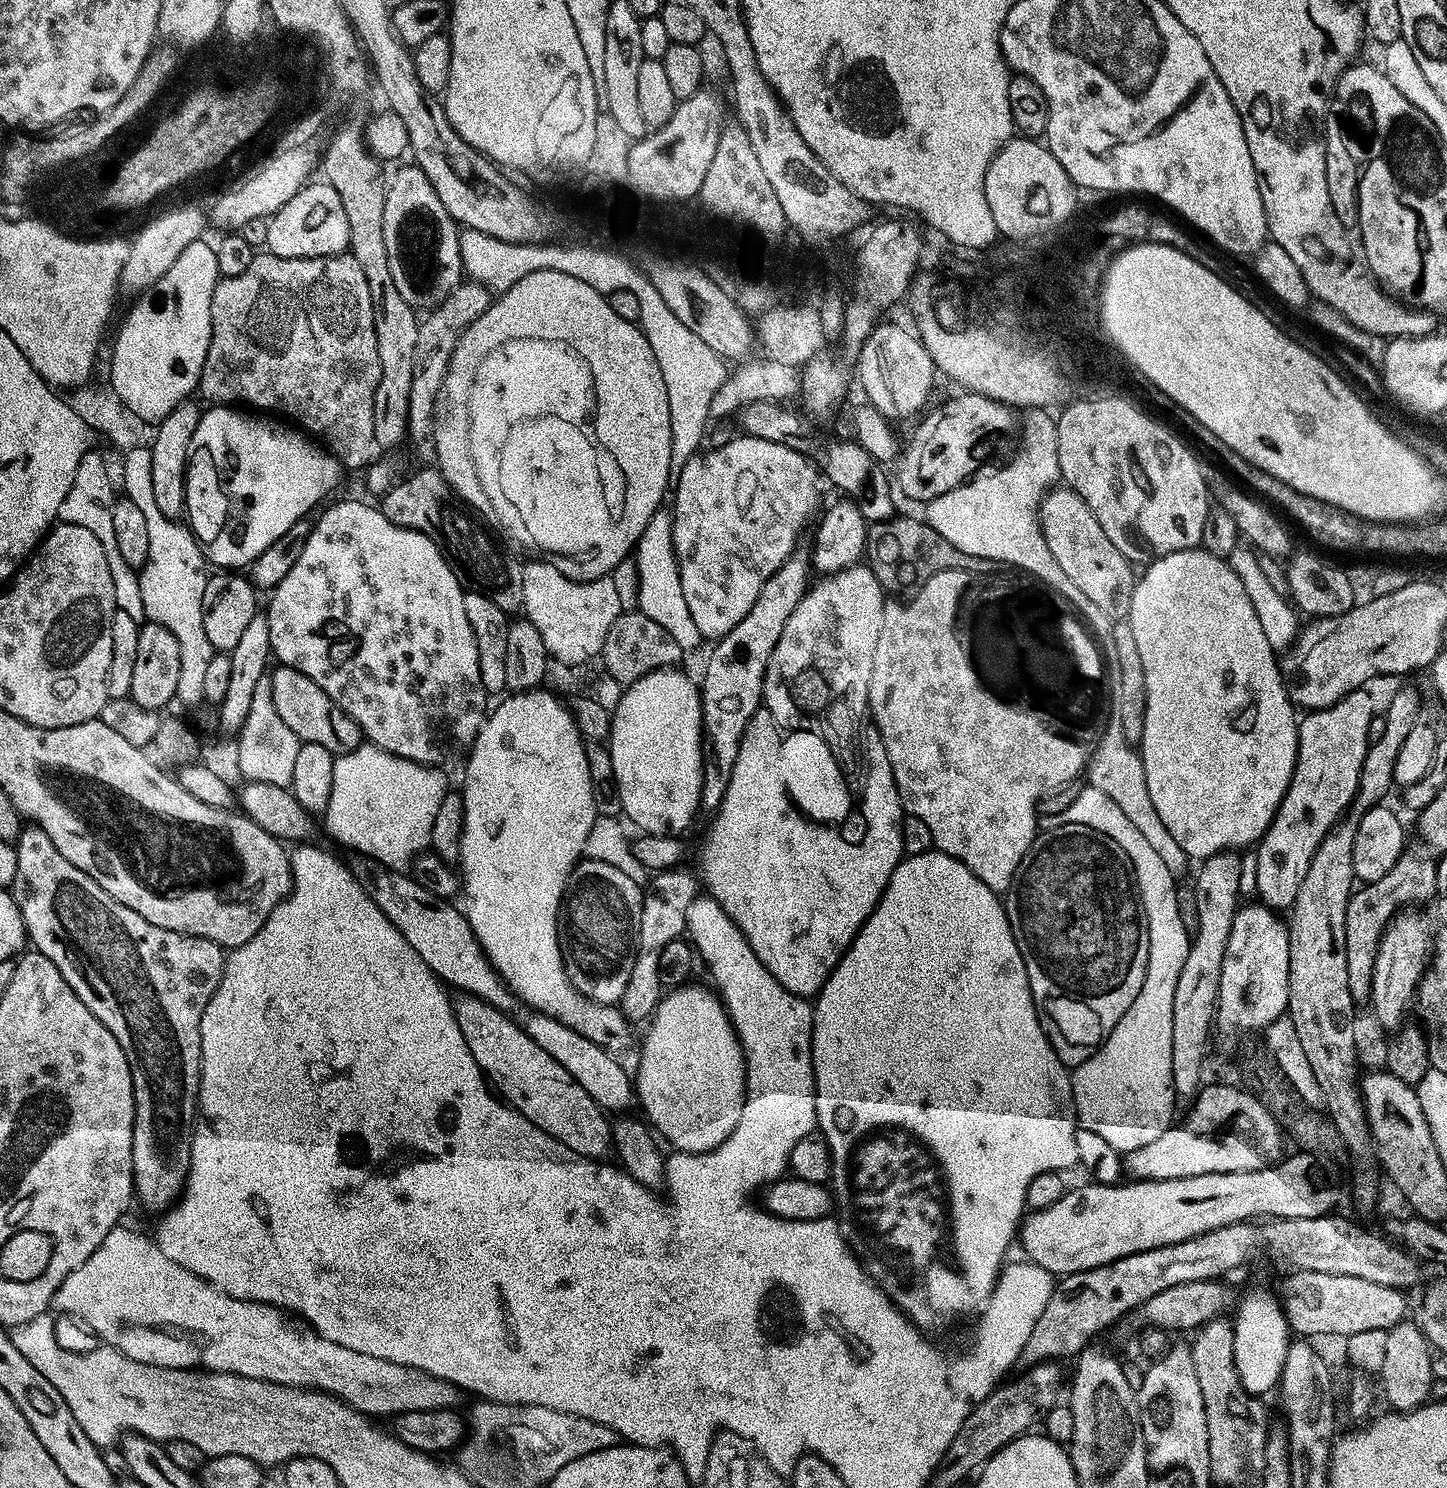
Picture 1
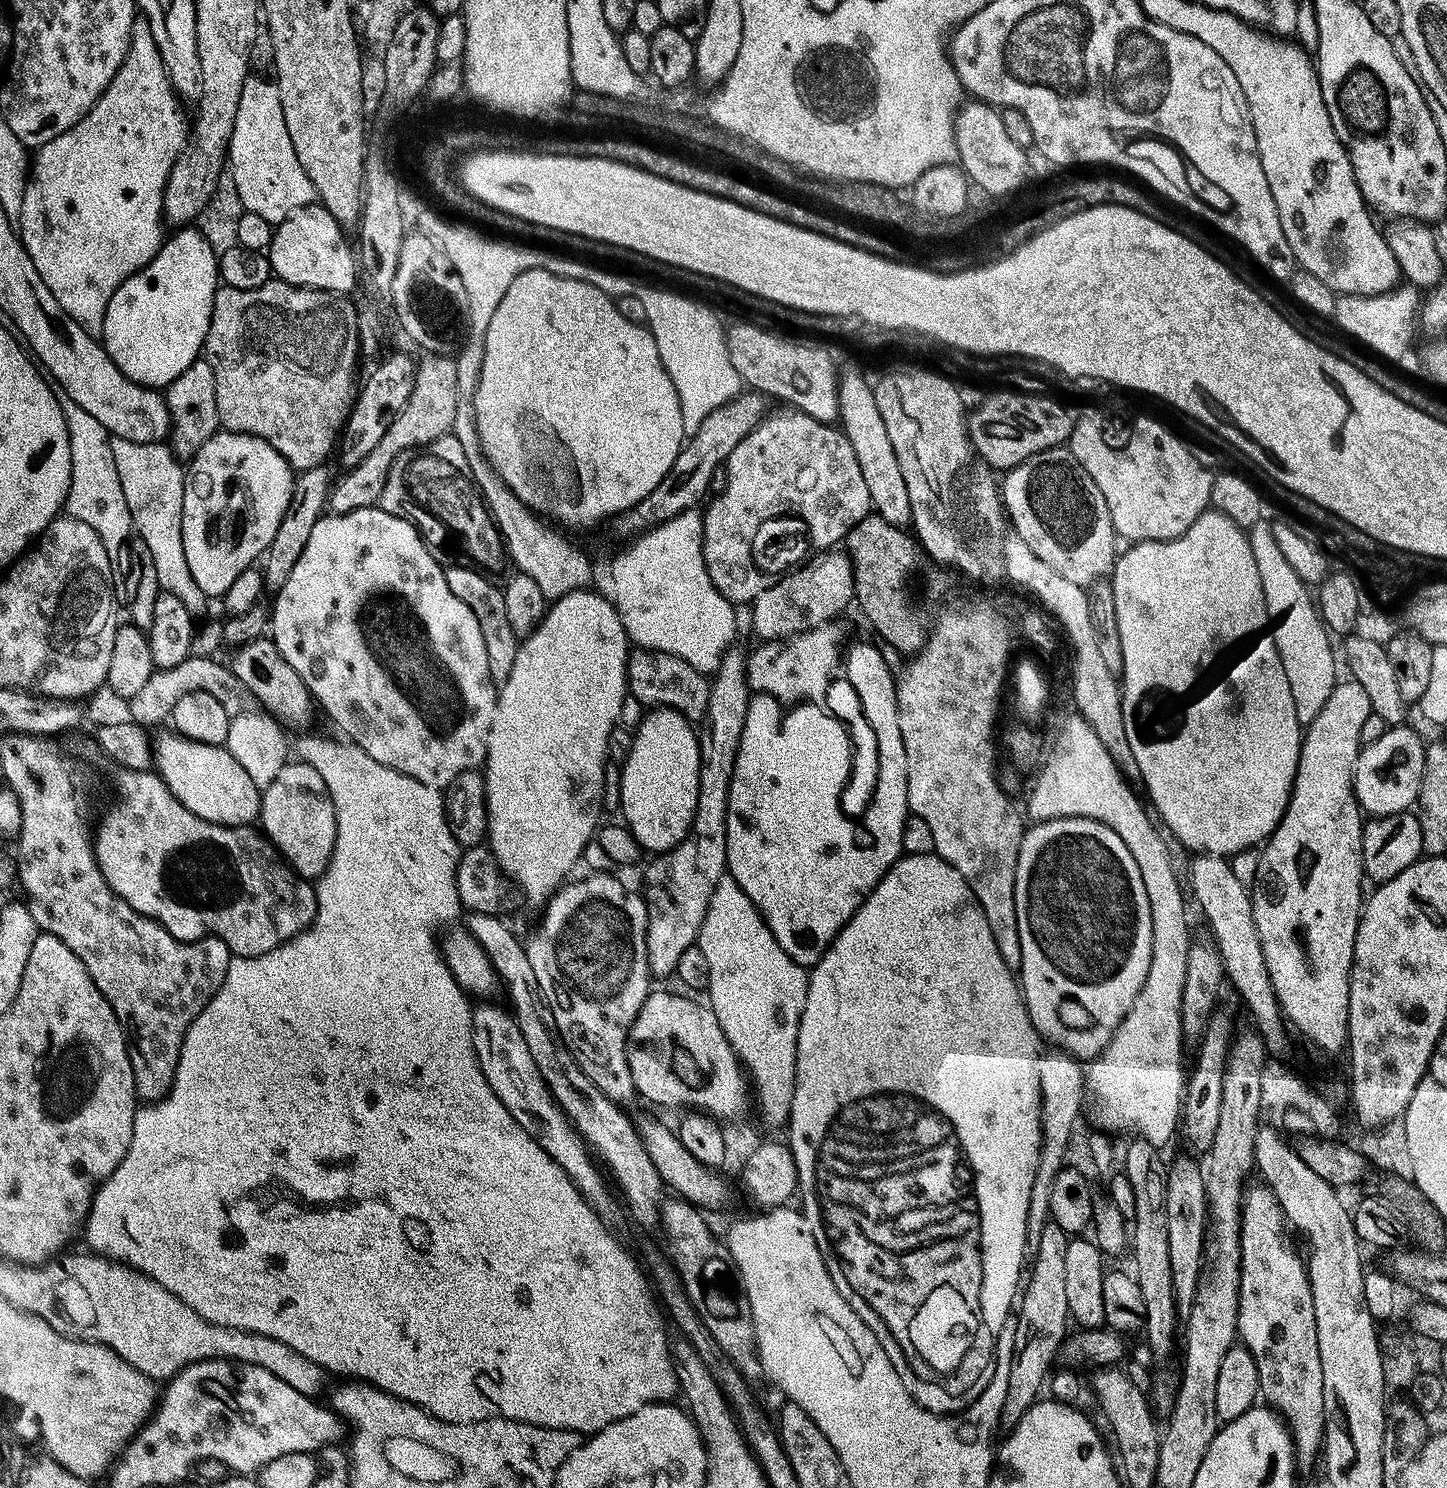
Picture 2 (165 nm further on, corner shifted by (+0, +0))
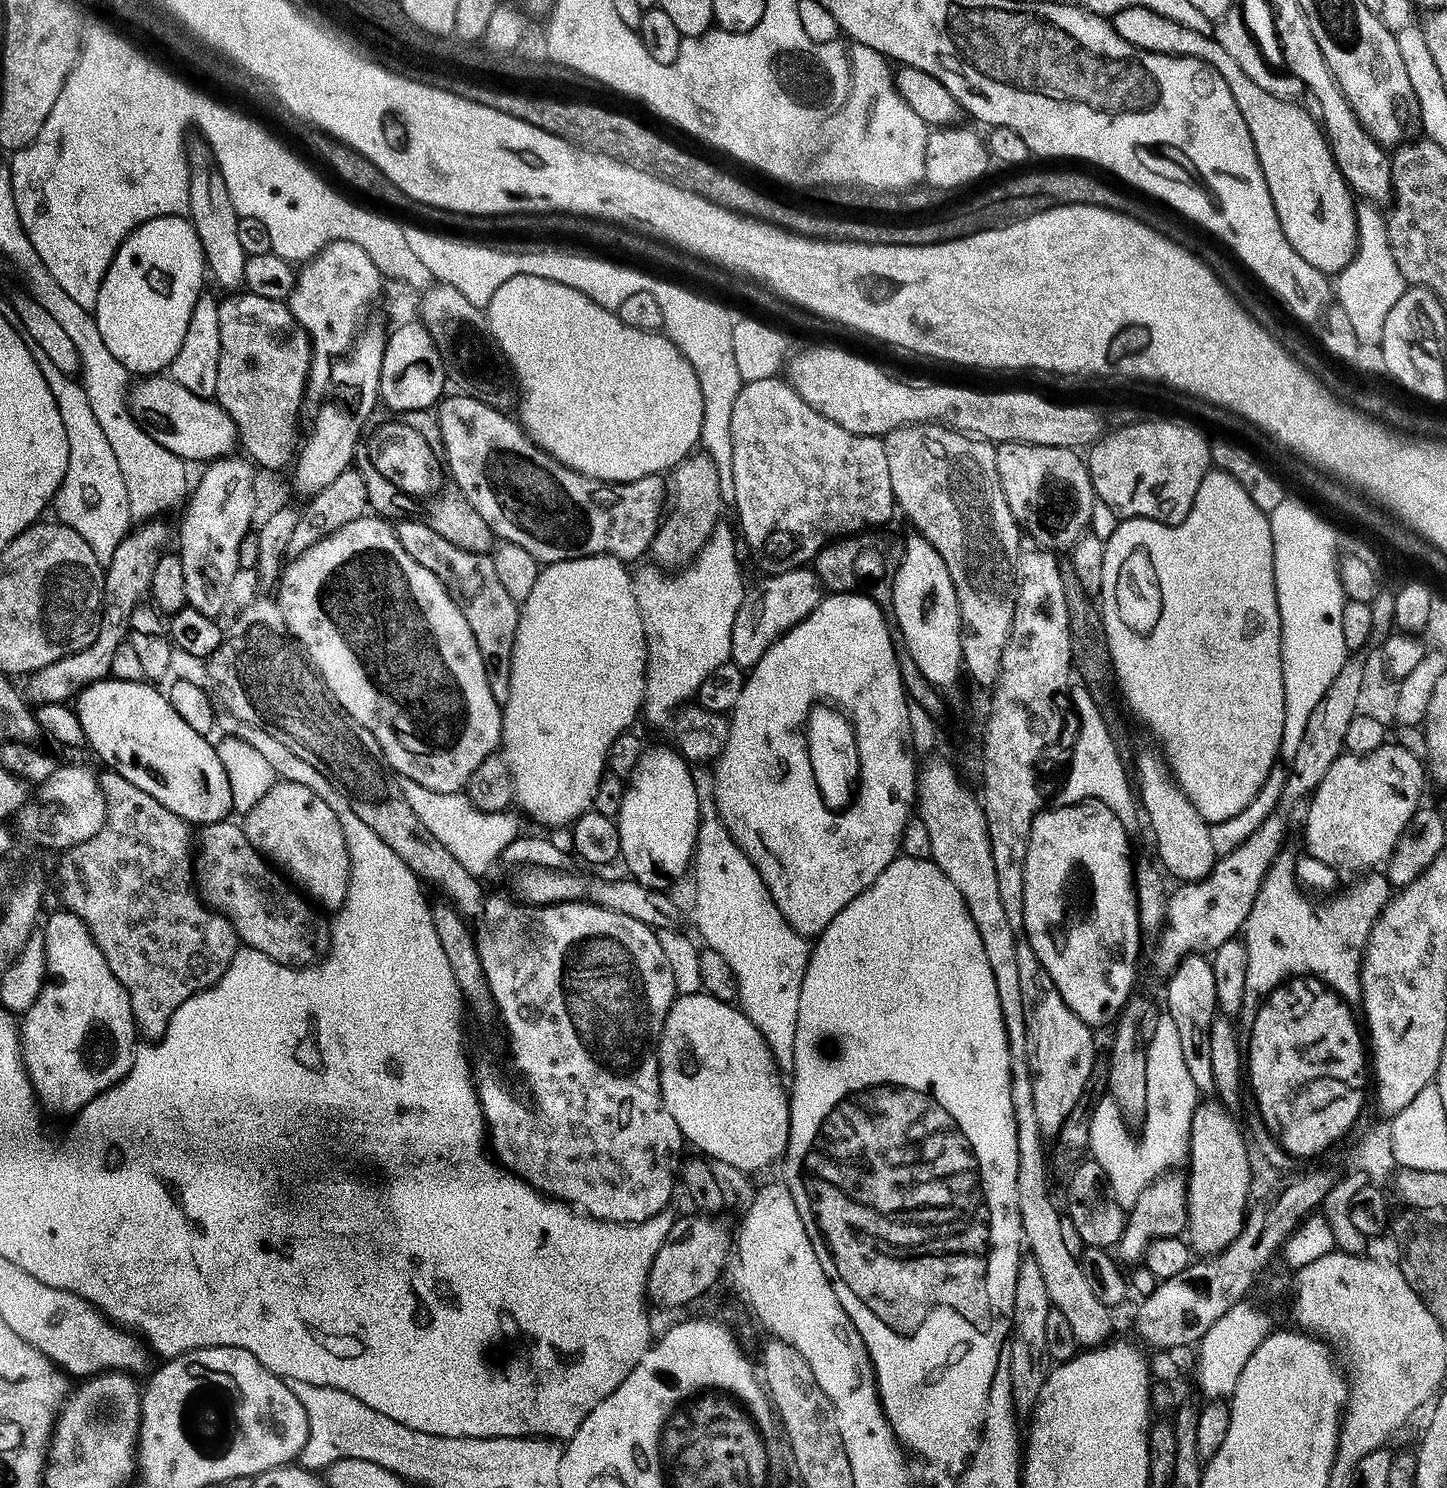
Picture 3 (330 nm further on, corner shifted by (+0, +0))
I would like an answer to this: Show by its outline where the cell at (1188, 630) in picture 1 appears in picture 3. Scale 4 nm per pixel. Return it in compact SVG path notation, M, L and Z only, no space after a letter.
M1210 470L1202 478L1202 486L1198 486L1198 494L1194 494L1194 506L1190 506L1190 514L1186 514L1181 524L1170 525L1142 518L1124 518L1104 540L1105 554L1098 611L1104 623L1109 658L1112 660L1119 695L1124 704L1128 703L1129 710L1152 731L1172 779L1184 791L1186 798L1190 798L1194 810L1198 810L1198 814L1202 814L1202 818L1209 825L1226 822L1236 814L1242 814L1242 810L1246 810L1246 806L1254 802L1254 794L1262 790L1270 770L1277 767L1280 754L1282 730L1286 722L1286 694L1282 682L1280 615L1274 590L1274 558L1268 517L1269 513L1258 510L1258 506L1250 502L1246 490L1242 490L1242 486L1234 478L1230 478L1230 474Z

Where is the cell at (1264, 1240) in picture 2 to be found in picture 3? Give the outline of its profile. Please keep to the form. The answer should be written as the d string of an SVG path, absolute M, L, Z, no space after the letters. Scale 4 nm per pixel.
M1185 955L1180 964L1172 971L1166 981L1168 989L1164 992L1164 1000L1168 1003L1166 1014L1174 1022L1178 1030L1178 1043L1182 1046L1182 1059L1186 1062L1186 1070L1190 1078L1194 1078L1197 1093L1215 1093L1214 1070L1210 1067L1210 1042L1208 1031L1214 1019L1216 1007L1216 991L1214 990L1214 970L1211 959L1207 955Z

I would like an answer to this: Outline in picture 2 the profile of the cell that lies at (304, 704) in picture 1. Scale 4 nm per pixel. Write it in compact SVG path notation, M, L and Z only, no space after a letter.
M259 638L246 642L231 654L233 656L232 660L230 659L230 667L240 680L245 693L249 692L254 696L268 715L274 717L277 724L285 729L307 729L304 727L311 722L312 708L314 709L312 692L306 686L306 682L302 682L302 678L298 678L298 670L294 670L294 666L290 666L290 662L286 662L286 658L282 658L278 646L271 638Z

